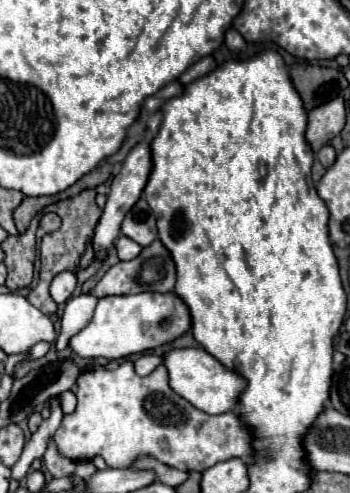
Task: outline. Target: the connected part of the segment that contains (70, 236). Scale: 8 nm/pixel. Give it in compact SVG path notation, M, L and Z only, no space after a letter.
M85 189L79 195L75 195L73 199L59 201L55 205L47 207L45 211L55 211L61 217L63 225L61 225L59 231L45 235L43 241L41 241L39 285L29 293L29 303L35 305L37 309L41 309L45 315L51 315L51 313L57 311L57 303L49 295L49 283L57 273L61 273L61 271L81 271L93 261L91 237L93 237L93 227L97 225L97 221L101 217L101 211L99 211L99 207L95 203L95 191L93 189Z

